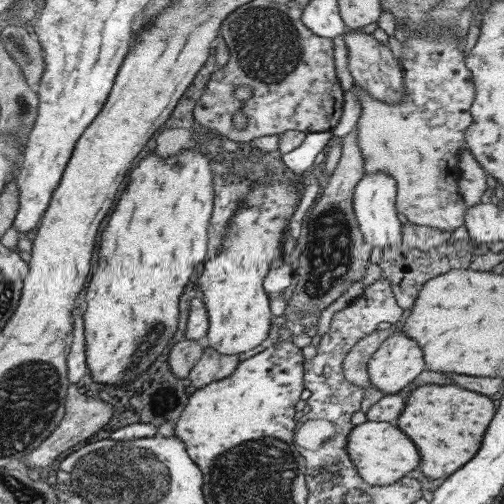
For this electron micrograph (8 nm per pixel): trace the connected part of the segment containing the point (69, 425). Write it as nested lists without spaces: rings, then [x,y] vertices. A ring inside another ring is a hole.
[[[75,384],[67,386],[66,399],[64,402],[65,410],[63,417],[54,430],[45,438],[41,444],[37,445],[33,451],[25,455],[21,462],[25,464],[25,468],[40,468],[50,465],[60,452],[65,452],[67,448],[71,448],[74,444],[89,438],[91,435],[97,433],[101,427],[107,424],[107,421],[113,415],[112,405],[108,401],[103,401],[97,397],[85,396],[76,390]],[[107,402],[107,404],[105,404]]]

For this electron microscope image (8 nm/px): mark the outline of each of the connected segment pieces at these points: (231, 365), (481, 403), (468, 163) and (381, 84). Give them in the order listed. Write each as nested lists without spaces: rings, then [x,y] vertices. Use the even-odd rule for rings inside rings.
[[[211,347],[203,348],[203,354],[199,356],[197,363],[188,373],[188,379],[195,389],[208,385],[209,382],[227,378],[235,371],[239,360],[237,355],[225,356],[219,354]]]
[[[421,386],[413,390],[397,418],[397,428],[409,436],[421,454],[421,472],[429,480],[443,478],[461,468],[481,444],[485,428],[494,415],[495,406],[487,396],[479,396],[457,386]]]
[[[467,148],[459,153],[457,170],[459,170],[457,190],[459,190],[463,202],[466,206],[479,203],[479,198],[486,189],[485,178],[487,176]]]
[[[357,28],[344,29],[341,38],[347,47],[347,70],[352,76],[352,82],[361,86],[375,101],[389,106],[401,103],[406,96],[403,89],[403,73],[389,48],[377,41],[373,34],[362,33]]]

